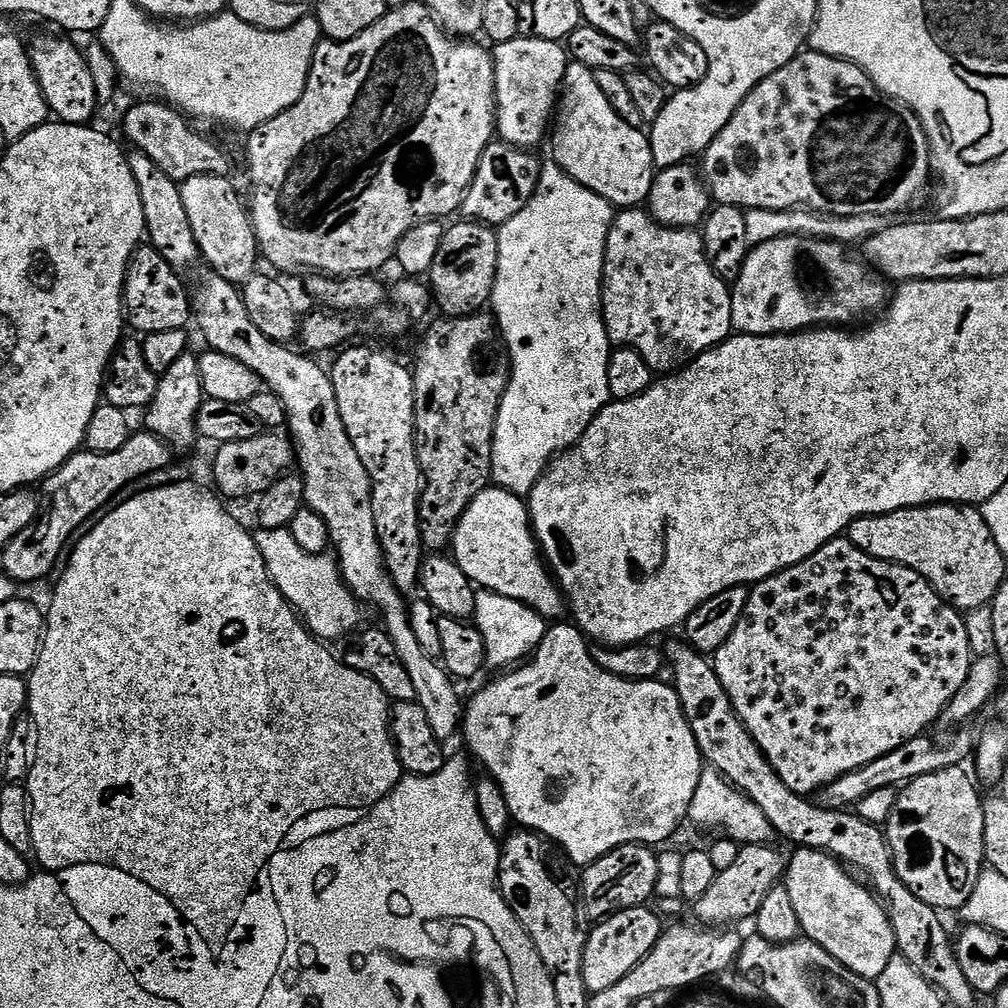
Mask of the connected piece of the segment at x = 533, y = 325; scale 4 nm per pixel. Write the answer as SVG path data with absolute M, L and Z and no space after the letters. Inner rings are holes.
M548 162L540 169L540 177L538 178L538 186L534 190L534 194L530 198L530 202L522 210L518 210L518 214L514 214L514 218L510 218L510 222L499 225L498 228L498 270L496 271L496 281L494 282L494 290L492 291L492 298L490 301L490 312L494 317L497 329L503 339L505 349L508 354L509 361L512 366L512 377L508 379L508 385L504 391L504 397L500 400L500 409L496 415L496 429L494 430L494 438L492 439L492 484L497 488L505 488L507 492L512 492L521 498L527 498L534 490L534 486L543 478L545 472L548 471L549 464L556 459L562 452L568 451L570 448L575 448L577 442L582 438L582 434L586 434L586 430L590 426L590 422L594 422L596 415L605 408L612 400L610 394L610 378L608 377L608 360L614 351L614 345L608 339L608 331L604 325L604 314L602 311L602 285L604 283L604 255L606 254L606 238L610 234L610 226L614 219L614 207L606 198L600 197L594 190L587 189L586 186L580 185L570 174L566 174L564 169L555 162Z

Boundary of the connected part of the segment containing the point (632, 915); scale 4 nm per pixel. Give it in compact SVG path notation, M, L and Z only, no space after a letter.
M652 906L622 910L615 912L613 916L605 916L599 921L589 931L586 950L582 954L582 982L586 982L586 990L589 994L606 990L609 986L615 986L622 978L626 978L626 974L630 974L630 970L634 970L634 966L638 966L638 962L642 962L642 958L650 954L650 950L654 950L661 931L662 917L659 911Z

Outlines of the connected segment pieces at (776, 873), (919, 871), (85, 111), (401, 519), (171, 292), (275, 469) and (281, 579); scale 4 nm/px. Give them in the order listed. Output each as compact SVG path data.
M746 844L741 847L738 854L738 862L734 862L734 866L729 866L726 870L717 872L714 878L714 886L710 886L710 890L706 890L706 894L702 894L702 898L695 901L696 916L701 925L704 926L732 926L735 920L744 920L755 917L758 906L762 906L762 898L766 898L766 894L770 894L770 890L777 887L781 883L782 877L786 872L786 859L782 853L772 844Z
M957 766L947 768L946 770L938 770L934 774L926 774L922 778L914 778L910 783L903 785L899 789L896 797L896 805L890 814L886 825L886 835L888 845L892 851L892 861L894 862L894 870L898 874L898 878L902 878L902 882L910 890L910 894L918 894L918 898L922 898L922 902L926 902L926 906L937 910L945 910L944 908L952 908L958 910L970 898L970 894L974 894L974 886L978 886L978 878L981 872L985 871L986 861L984 859L984 800L978 787L977 781L964 773L963 767Z
M44 36L30 44L30 57L42 94L48 103L49 113L57 121L66 124L91 125L101 104L94 88L94 74L90 72L83 51L79 47L76 49L68 40Z
M345 347L339 353L341 356L337 358L336 365L330 368L332 385L334 386L334 398L338 398L338 414L342 414L342 426L346 426L346 434L350 434L350 442L354 442L354 450L358 450L358 458L362 458L362 466L366 466L366 474L370 474L374 530L378 534L378 542L384 555L384 568L387 570L396 589L402 594L409 594L408 592L417 591L420 583L420 569L423 568L426 559L426 549L422 542L422 534L420 533L420 495L424 493L424 472L420 469L418 454L416 453L416 411L414 410L416 387L412 381L413 373L409 369L407 372L394 357L387 356L384 352L375 352L372 348L352 347Z
M141 246L132 255L132 260L128 263L128 273L124 279L124 311L129 325L132 324L140 331L140 334L162 334L162 330L185 330L189 327L193 319L192 296L184 289L184 284L180 281L181 273L158 254L158 250L151 246Z
M261 434L254 438L221 444L215 449L216 457L212 460L212 476L216 479L214 488L225 501L244 500L247 496L252 496L251 498L259 497L261 492L264 492L270 486L274 486L274 482L291 469L288 467L293 467L294 449L291 439L287 435L280 435L284 434Z
M260 528L255 533L256 545L266 562L268 576L272 579L276 589L296 609L301 620L304 621L309 632L321 642L328 640L343 641L349 634L361 627L361 601L357 600L351 590L340 577L339 563L331 555L321 554L311 556L294 542L288 528L266 530Z

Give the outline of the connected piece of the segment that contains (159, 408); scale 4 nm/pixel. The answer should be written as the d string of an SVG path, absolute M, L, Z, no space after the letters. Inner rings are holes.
M186 354L170 366L170 370L159 373L158 394L154 394L151 404L143 413L143 427L152 432L173 453L188 452L198 441L196 419L198 410L205 402L202 390L202 378L198 370L198 359L195 355Z

